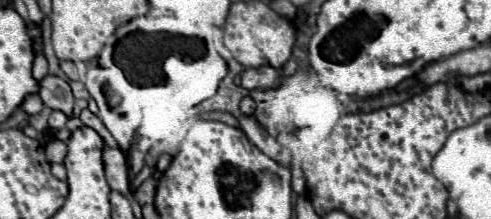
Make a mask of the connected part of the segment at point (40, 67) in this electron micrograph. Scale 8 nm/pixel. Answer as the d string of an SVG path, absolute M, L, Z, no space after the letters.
M35 42L35 52L37 52L37 56L35 56L35 62L33 62L33 76L35 76L37 80L41 80L41 78L47 74L47 60L45 60L45 56L43 56L41 44L37 44L37 42Z

